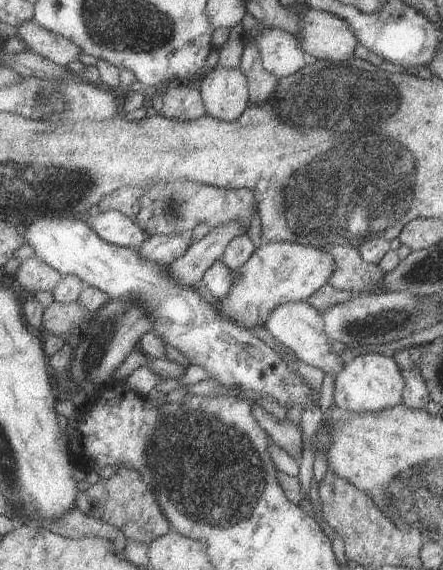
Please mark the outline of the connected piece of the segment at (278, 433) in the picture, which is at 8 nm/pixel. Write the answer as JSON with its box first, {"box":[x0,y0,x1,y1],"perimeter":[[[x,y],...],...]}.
{"box":[255,405,302,463],"perimeter":[[[256,405],[255,409],[256,419],[262,423],[264,429],[268,430],[273,441],[287,450],[287,453],[300,463],[302,459],[302,427],[300,427],[300,423],[296,425],[287,417],[278,420],[259,405]]]}

